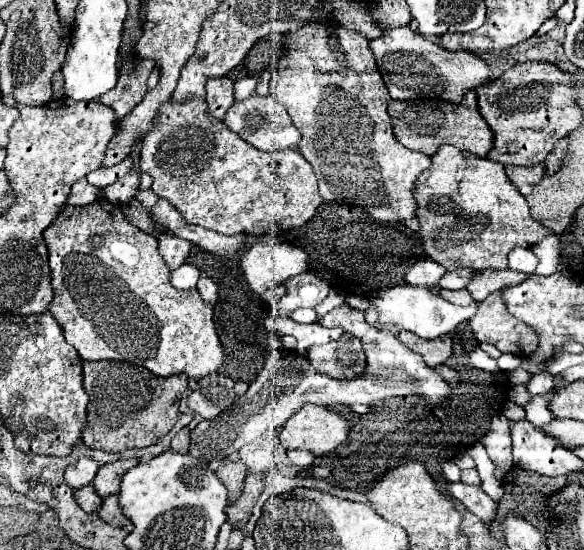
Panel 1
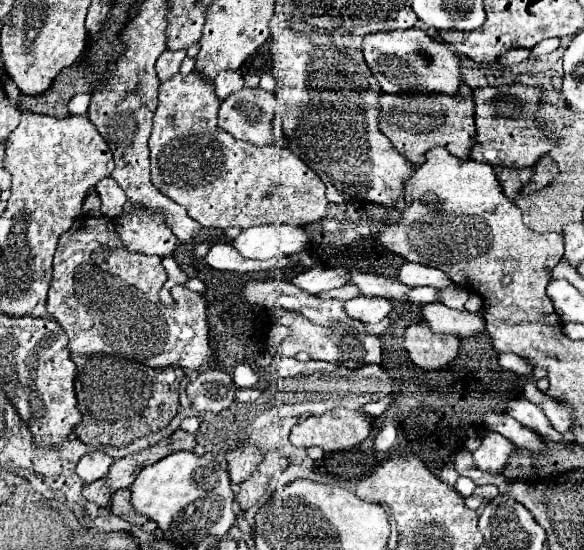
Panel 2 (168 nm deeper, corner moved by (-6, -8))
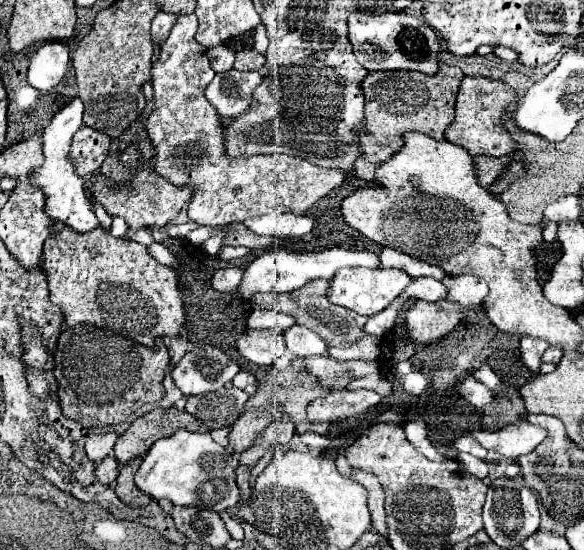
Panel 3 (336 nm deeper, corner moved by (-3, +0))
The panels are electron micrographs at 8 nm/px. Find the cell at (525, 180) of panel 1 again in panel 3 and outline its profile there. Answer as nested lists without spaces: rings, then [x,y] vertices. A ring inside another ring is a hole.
[[[475,156],[475,164],[477,164],[477,170],[479,170],[479,184],[483,188],[489,188],[509,168],[509,162],[511,162],[509,156],[503,156],[503,158]]]

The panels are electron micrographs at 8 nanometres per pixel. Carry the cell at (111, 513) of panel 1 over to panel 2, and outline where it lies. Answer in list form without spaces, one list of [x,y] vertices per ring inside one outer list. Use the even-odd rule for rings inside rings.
[[[124,488],[120,492],[114,492],[112,496],[112,512],[124,520],[128,520],[130,524],[146,524],[148,522],[148,516],[136,512],[132,508],[132,502],[130,502],[130,488]]]

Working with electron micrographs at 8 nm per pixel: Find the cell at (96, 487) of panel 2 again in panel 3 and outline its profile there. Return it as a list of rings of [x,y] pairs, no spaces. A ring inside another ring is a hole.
[[[113,456],[103,458],[95,468],[97,482],[101,482],[105,486],[111,486],[117,480],[117,476],[119,476],[119,464],[117,464],[117,460],[113,460]]]

